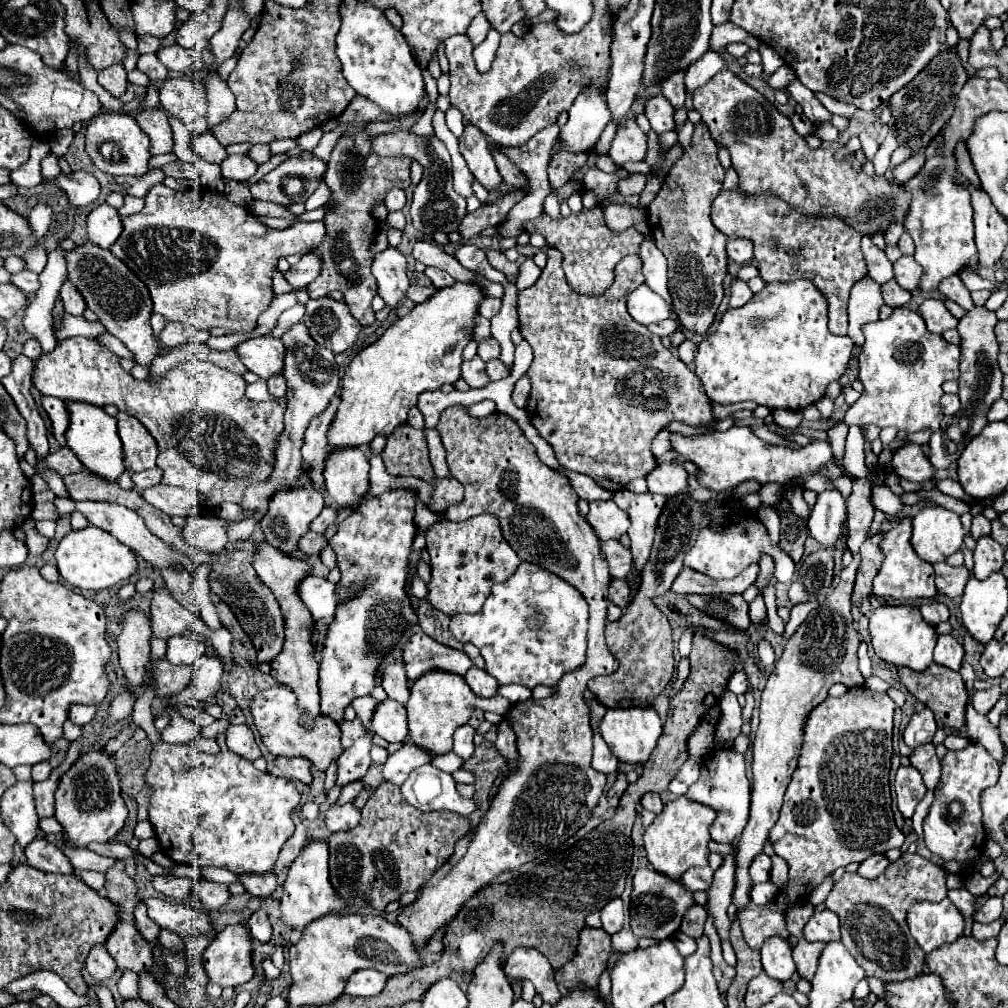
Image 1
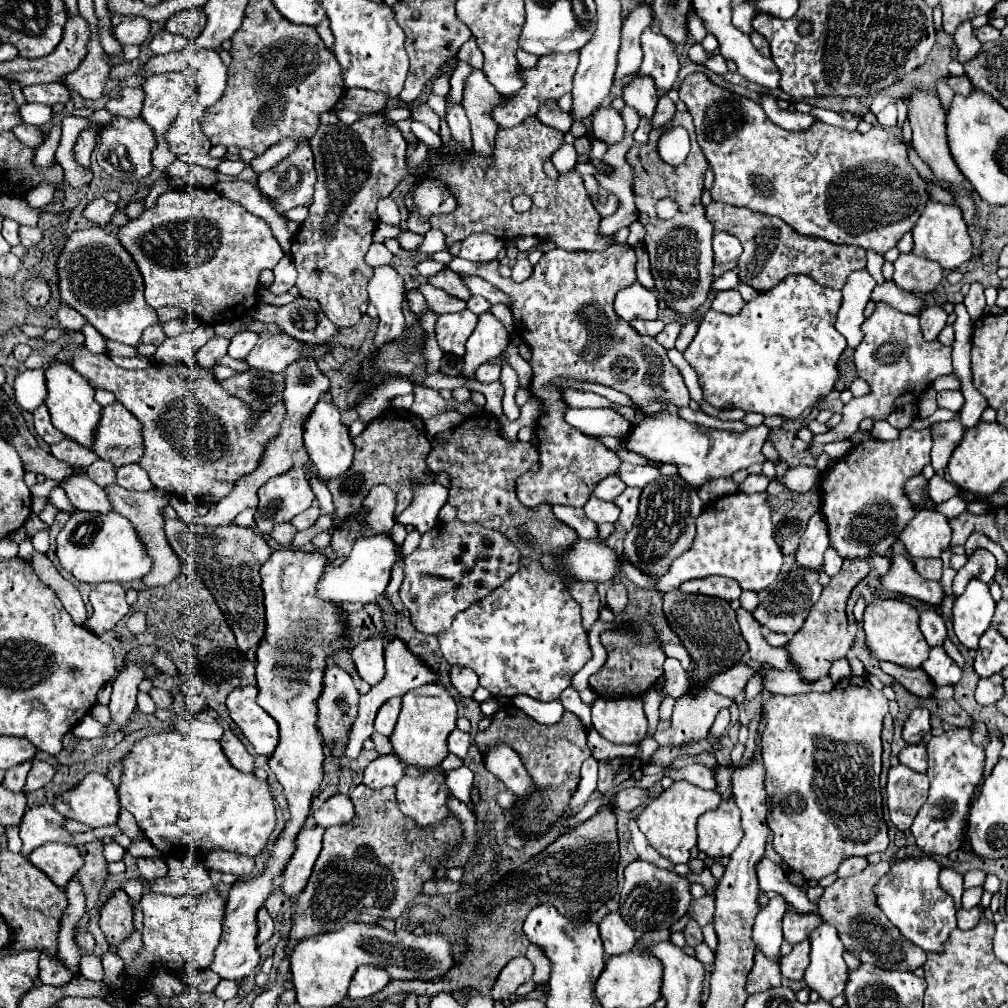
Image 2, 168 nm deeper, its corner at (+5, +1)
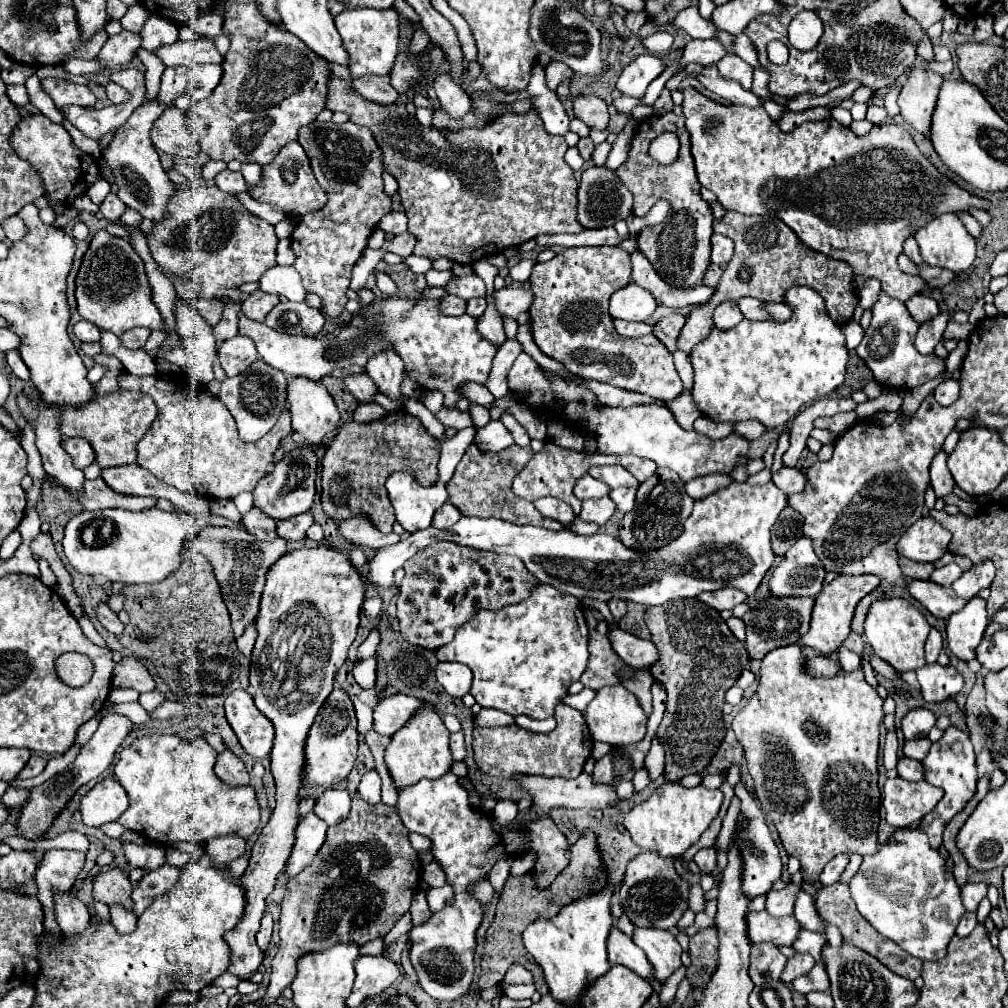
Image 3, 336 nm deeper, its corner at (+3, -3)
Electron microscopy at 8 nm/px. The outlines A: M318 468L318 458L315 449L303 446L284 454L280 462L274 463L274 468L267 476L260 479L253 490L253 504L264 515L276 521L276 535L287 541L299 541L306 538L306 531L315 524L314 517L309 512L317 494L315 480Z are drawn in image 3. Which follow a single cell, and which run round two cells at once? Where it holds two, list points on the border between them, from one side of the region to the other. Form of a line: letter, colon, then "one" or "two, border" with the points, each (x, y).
A: two, border (308, 512), (306, 511), (303, 514), (292, 515), (276, 521)

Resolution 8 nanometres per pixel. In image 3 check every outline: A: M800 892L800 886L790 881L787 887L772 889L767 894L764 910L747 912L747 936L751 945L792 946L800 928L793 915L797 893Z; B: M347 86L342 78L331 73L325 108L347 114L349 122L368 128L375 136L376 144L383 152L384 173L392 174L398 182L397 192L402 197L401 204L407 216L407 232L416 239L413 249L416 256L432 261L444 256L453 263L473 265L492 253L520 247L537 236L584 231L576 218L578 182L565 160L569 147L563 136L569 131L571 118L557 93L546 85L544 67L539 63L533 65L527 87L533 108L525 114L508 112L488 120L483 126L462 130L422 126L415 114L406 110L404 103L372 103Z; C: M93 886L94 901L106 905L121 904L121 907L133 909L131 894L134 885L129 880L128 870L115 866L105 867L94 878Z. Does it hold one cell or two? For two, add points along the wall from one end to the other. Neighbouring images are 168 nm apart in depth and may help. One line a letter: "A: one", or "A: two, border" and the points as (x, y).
A: two, border (764, 910), (776, 916), (792, 915)
B: two, border (533, 106), (545, 129), (549, 133), (562, 137)
C: one

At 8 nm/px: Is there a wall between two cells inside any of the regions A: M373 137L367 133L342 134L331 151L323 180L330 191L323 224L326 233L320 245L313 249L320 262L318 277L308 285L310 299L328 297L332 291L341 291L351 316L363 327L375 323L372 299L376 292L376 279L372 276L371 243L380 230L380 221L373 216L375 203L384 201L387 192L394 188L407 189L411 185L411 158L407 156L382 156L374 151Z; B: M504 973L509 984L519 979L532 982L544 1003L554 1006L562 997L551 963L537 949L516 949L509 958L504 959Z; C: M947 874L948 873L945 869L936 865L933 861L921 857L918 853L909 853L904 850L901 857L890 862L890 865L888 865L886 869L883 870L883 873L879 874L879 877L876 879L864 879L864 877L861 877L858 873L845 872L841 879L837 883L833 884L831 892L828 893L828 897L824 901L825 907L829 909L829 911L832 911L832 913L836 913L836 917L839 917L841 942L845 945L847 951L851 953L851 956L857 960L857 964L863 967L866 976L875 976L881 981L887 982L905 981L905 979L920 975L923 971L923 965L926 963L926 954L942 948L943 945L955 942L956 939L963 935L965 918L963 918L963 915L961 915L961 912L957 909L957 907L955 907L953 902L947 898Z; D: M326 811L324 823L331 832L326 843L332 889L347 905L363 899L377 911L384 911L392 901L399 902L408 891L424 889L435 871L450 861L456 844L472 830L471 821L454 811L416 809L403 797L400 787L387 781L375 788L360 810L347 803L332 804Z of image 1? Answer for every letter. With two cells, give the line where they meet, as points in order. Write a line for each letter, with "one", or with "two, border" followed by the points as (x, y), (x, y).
A: one
B: one
C: two, border (946, 898), (937, 901), (916, 900), (906, 911), (905, 920), (910, 935), (926, 953)
D: two, border (360, 810), (359, 820), (354, 827), (331, 834)

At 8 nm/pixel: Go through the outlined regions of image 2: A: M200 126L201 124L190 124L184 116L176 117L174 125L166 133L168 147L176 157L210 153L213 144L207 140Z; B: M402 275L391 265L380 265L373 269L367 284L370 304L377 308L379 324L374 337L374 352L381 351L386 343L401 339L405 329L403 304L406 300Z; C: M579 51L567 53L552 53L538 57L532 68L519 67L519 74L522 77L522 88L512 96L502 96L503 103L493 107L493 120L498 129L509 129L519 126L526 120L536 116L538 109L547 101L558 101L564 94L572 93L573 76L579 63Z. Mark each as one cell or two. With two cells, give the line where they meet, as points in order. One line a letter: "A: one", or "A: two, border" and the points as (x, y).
A: one
B: one
C: one

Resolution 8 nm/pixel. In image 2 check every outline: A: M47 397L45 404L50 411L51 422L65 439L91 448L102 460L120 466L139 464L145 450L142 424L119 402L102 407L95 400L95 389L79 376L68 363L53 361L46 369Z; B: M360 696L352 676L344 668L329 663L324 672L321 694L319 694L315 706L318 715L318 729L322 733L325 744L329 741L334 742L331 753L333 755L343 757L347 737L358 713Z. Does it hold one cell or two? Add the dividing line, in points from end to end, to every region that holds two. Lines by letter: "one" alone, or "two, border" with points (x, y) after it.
A: two, border (103, 407), (98, 419), (98, 427), (94, 433), (92, 449)
B: one

